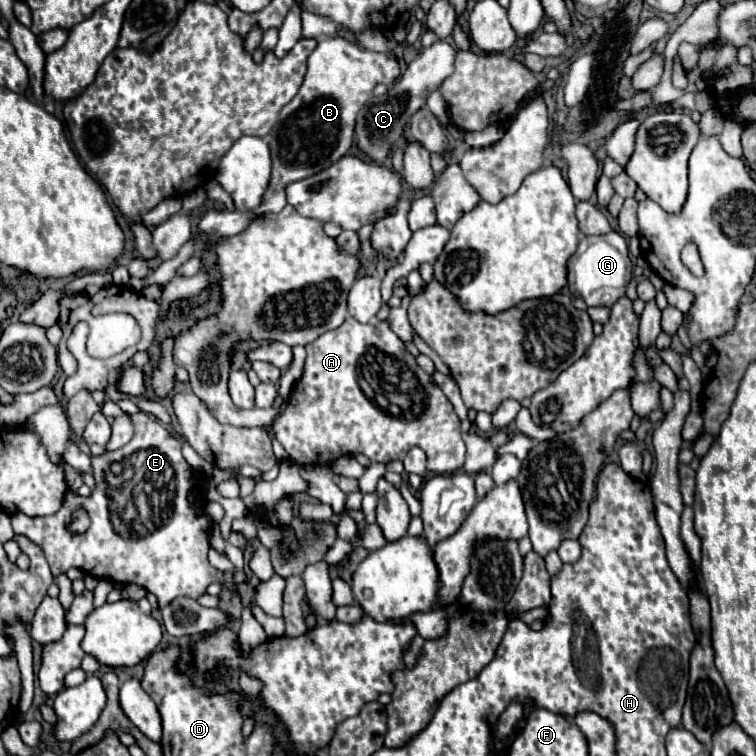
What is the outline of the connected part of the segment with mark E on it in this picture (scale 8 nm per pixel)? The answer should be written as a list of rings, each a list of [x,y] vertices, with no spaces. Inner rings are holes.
[[[145,412],[131,414],[131,422],[135,434],[129,444],[91,458],[95,490],[87,498],[67,490],[57,514],[31,518],[17,512],[11,516],[11,524],[15,534],[29,538],[45,552],[53,576],[69,568],[79,568],[101,580],[137,584],[153,592],[161,608],[165,608],[179,596],[199,598],[217,580],[217,570],[207,560],[211,522],[201,508],[187,500],[193,484],[179,440]],[[129,474],[135,476],[129,478]],[[129,496],[133,504],[125,506],[123,502]],[[79,508],[87,512],[91,524],[87,532],[73,534],[69,524],[75,520],[73,512]]]

